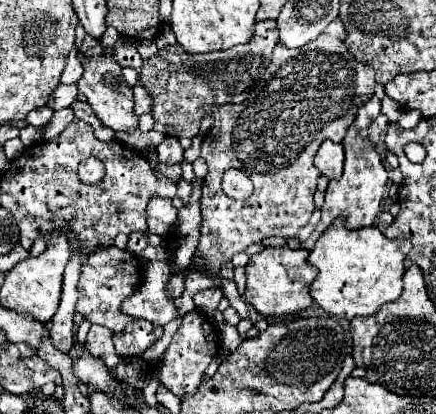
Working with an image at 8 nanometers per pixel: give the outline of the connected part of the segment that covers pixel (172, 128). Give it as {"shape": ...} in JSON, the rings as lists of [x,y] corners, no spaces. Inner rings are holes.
{"shape":[[[259,21],[249,43],[229,51],[211,51],[209,55],[189,55],[179,45],[167,45],[143,63],[141,81],[153,97],[155,131],[171,137],[195,137],[201,121],[213,107],[225,103],[243,103],[259,83],[271,63],[271,51],[279,43],[275,21]]]}

